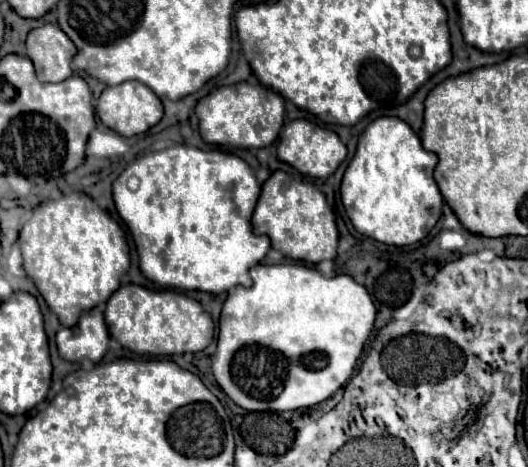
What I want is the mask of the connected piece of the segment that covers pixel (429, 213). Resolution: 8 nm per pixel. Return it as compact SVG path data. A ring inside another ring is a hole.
M378 117L372 121L358 139L356 153L342 179L342 203L346 215L358 233L372 237L386 245L410 245L420 241L440 219L442 215L442 195L432 177L438 159L434 153L424 151L420 137L398 117Z

